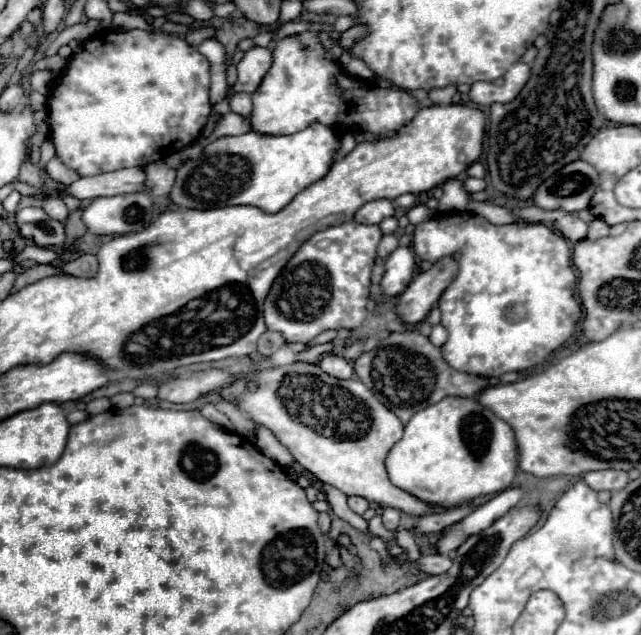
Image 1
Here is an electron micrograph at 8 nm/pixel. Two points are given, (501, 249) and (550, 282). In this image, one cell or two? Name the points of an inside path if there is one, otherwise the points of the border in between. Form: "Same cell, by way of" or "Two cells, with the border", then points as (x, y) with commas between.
Same cell, by way of (528, 266)

